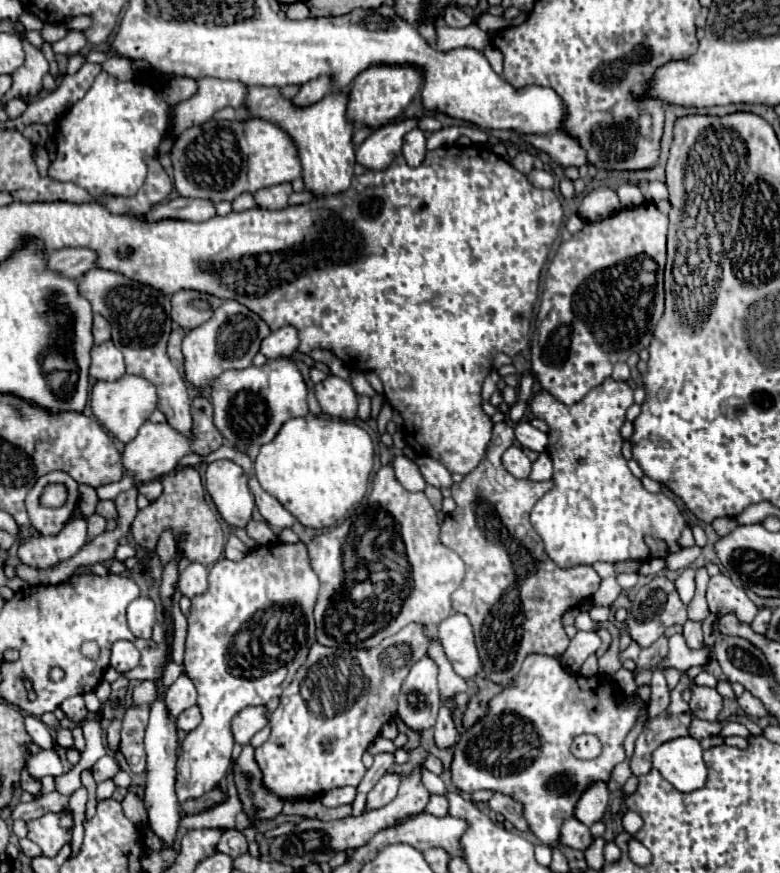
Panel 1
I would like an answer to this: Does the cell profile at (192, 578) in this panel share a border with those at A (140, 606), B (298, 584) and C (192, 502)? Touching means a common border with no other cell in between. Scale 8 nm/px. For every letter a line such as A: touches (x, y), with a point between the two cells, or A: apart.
A: apart
B: touches (206, 586)
C: touches (200, 563)

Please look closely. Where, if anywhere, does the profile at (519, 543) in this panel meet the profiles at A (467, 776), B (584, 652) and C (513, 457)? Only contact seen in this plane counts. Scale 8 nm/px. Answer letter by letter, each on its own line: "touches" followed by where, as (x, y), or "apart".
A: touches (529, 655)
B: touches (566, 648)
C: touches (506, 469)

